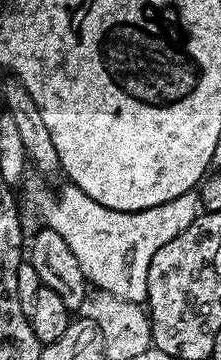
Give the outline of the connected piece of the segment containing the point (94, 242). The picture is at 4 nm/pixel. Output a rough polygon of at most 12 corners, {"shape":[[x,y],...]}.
{"shape":[[74,184],[20,208],[56,230],[97,291],[145,301],[160,246],[203,215],[197,191],[139,212]]}

